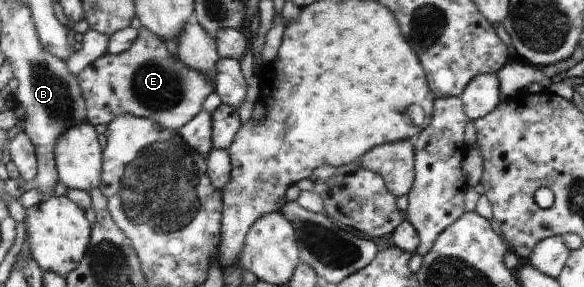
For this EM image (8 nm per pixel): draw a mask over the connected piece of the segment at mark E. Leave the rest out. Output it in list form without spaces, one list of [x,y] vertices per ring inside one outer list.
[[[142,28],[138,32],[130,49],[115,55],[107,52],[76,75],[88,110],[87,121],[94,126],[110,124],[115,120],[115,117],[129,114],[151,119],[164,130],[179,132],[184,125],[192,121],[192,118],[202,112],[204,100],[212,92],[215,92],[215,82],[212,82],[212,79],[202,72],[185,66],[180,60],[175,60],[167,50],[164,40],[158,38],[156,34],[150,34],[148,30]]]

